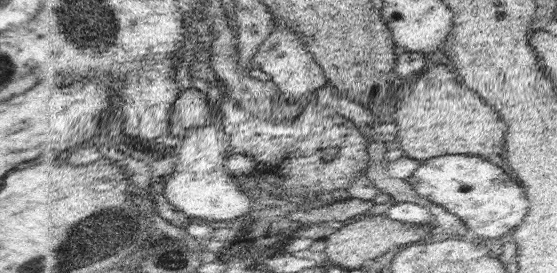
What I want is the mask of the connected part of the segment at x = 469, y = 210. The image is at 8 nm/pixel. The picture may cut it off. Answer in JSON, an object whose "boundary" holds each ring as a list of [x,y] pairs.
{"boundary":[[[449,154],[428,159],[408,180],[413,188],[430,202],[442,204],[456,214],[478,237],[501,237],[517,227],[529,207],[526,189],[485,157],[471,154]]]}

